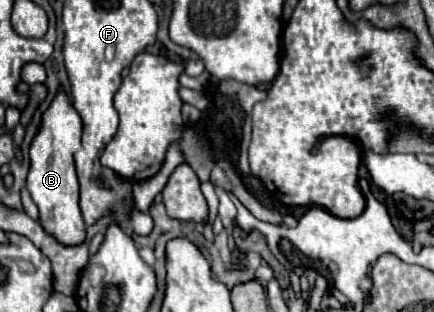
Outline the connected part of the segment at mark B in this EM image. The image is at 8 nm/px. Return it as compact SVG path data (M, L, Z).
M59 88L53 102L43 112L39 132L29 148L31 166L27 174L27 190L39 208L41 226L67 246L79 244L85 238L85 222L79 210L79 182L73 164L73 154L81 146L81 130L81 118L73 108L69 94Z

